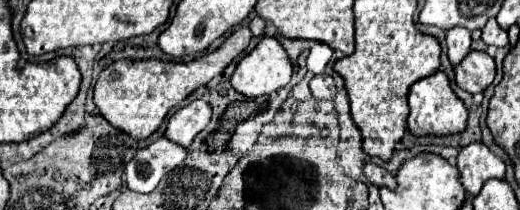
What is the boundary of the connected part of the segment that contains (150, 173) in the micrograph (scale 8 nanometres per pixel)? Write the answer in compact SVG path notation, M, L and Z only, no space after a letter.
M165 136L153 144L137 150L125 166L125 184L133 192L149 194L157 188L159 180L185 160L185 148L169 142Z

